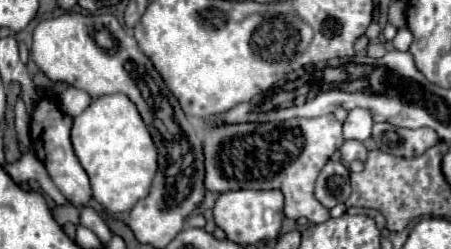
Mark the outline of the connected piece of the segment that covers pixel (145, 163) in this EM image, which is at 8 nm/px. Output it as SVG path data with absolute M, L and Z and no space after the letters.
M115 93L97 97L79 117L75 117L71 141L75 155L91 179L93 197L105 209L113 213L131 211L133 203L149 193L153 175L157 173L157 147L127 95Z

